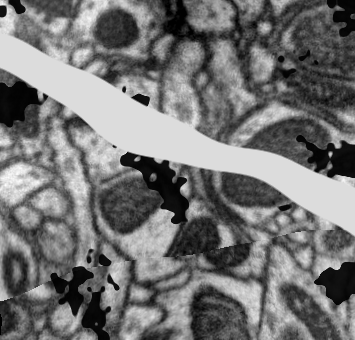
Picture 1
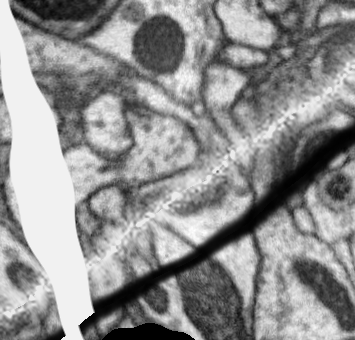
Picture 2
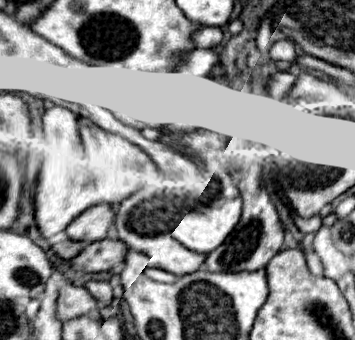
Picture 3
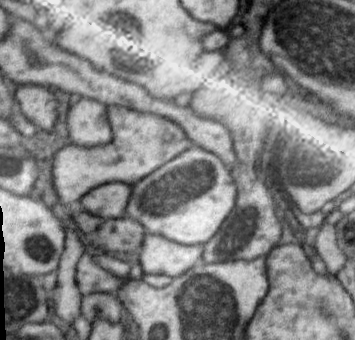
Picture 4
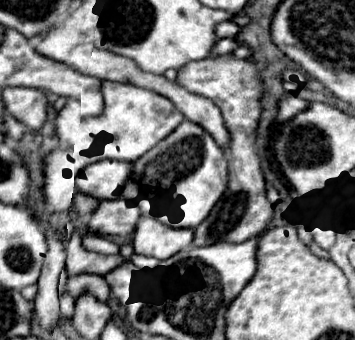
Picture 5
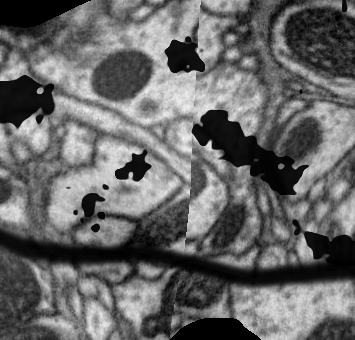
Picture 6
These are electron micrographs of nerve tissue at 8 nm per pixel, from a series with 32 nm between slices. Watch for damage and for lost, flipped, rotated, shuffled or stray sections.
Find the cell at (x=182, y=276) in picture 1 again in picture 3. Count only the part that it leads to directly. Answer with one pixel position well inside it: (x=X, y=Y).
(x=157, y=275)

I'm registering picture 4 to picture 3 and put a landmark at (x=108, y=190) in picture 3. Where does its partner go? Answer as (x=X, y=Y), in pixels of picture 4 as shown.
(x=121, y=171)

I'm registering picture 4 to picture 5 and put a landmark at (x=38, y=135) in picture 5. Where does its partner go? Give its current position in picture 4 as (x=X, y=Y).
(x=52, y=133)

